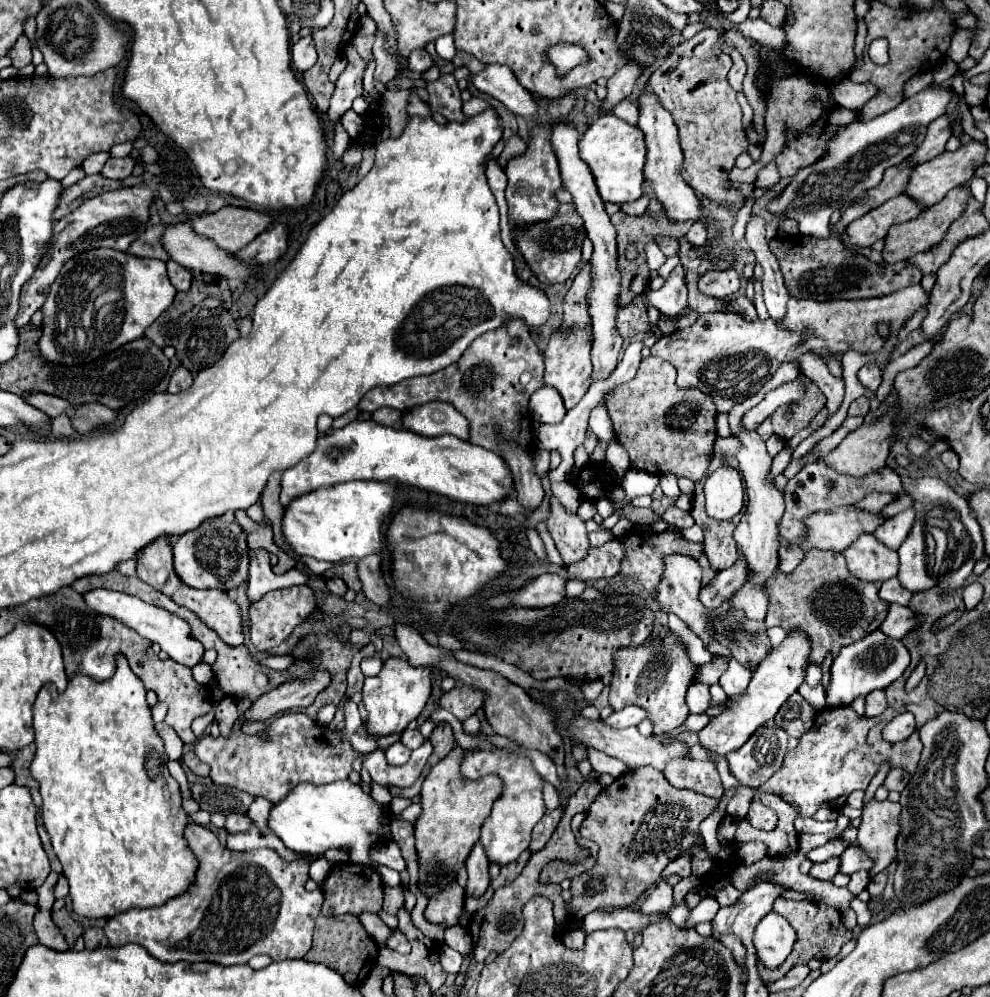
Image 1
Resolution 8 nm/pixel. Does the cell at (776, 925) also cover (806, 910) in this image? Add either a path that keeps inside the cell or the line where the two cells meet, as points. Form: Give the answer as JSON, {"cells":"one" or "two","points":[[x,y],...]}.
{"cells":"two","points":[[780,965],[786,961],[788,955],[792,952],[797,935],[786,919],[782,915],[774,913],[773,910]]}

